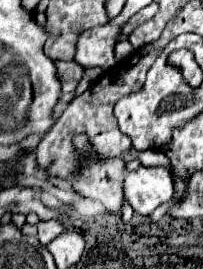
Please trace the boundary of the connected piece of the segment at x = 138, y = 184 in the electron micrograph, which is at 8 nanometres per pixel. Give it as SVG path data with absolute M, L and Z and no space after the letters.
M140 167L124 179L124 195L140 215L152 215L156 207L174 195L172 175L164 167Z

